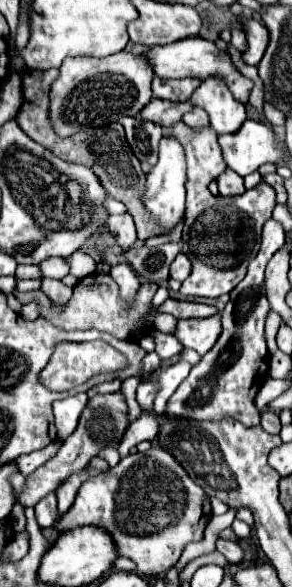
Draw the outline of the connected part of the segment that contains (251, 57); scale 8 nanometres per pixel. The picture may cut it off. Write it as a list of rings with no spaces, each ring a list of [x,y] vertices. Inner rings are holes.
[[[249,17],[249,19],[239,19],[245,35],[247,35],[247,41],[249,41],[249,49],[243,53],[243,61],[247,65],[257,65],[267,49],[267,43],[269,43],[269,31],[263,23],[259,23],[257,19]]]

